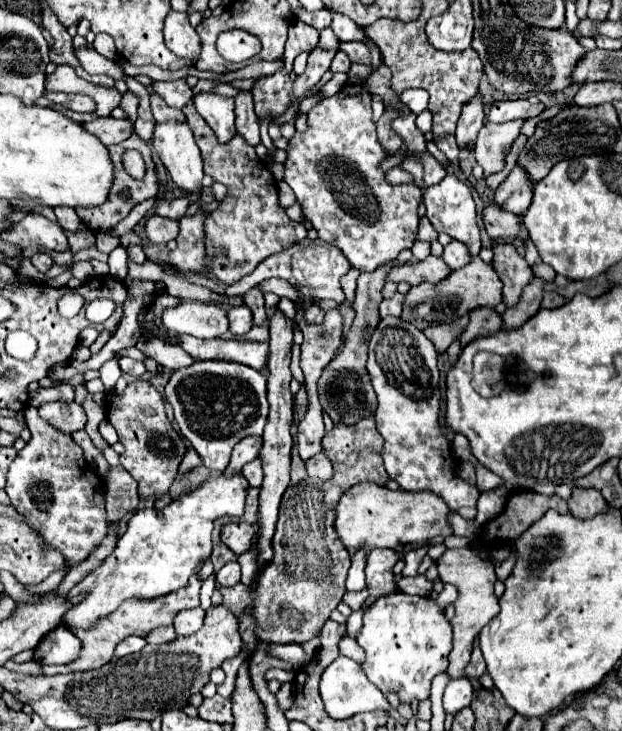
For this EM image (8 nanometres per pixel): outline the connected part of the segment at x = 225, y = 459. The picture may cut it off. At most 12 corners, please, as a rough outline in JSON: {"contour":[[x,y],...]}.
{"contour":[[229,361],[171,373],[179,433],[211,471],[267,423],[267,377]]}

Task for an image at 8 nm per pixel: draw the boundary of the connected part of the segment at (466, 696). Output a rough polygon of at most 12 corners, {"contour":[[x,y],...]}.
{"contour":[[449,681],[443,707],[457,715],[469,707],[473,687],[469,681]]}

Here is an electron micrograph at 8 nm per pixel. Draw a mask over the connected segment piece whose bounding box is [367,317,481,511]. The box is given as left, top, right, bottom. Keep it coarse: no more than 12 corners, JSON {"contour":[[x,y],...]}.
{"contour":[[379,321],[367,369],[389,477],[453,511],[481,491],[439,427],[433,343]]}

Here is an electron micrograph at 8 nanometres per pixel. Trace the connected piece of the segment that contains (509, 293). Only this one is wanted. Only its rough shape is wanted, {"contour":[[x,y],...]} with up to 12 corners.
{"contour":[[513,245],[495,247],[503,303],[515,307],[533,279]]}

